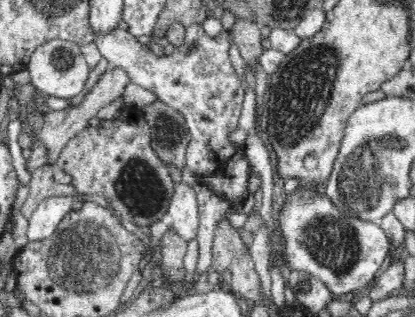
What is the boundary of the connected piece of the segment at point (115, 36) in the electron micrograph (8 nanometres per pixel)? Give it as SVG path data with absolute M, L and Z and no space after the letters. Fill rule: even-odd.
M202 24L188 25L185 27L185 35L190 41L193 41L191 48L188 50L188 43L176 45L171 53L172 57L166 57L166 55L156 57L150 49L140 45L140 40L134 39L132 32L120 28L98 34L95 37L95 42L101 57L106 57L107 61L122 68L123 73L126 73L132 83L156 93L160 101L171 106L184 117L184 122L190 130L190 143L186 149L186 169L192 171L206 187L210 187L214 191L214 195L218 195L220 199L228 199L230 203L236 203L236 199L247 196L248 179L252 172L242 149L232 147L226 139L226 135L230 135L238 127L238 117L240 117L240 109L243 107L245 97L244 88L242 88L238 75L232 62L230 62L230 55L228 54L230 37L228 31L224 29L215 37L210 37L206 34Z

